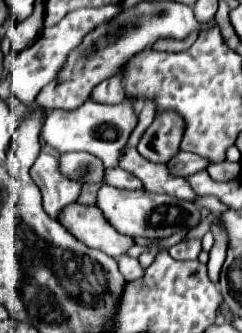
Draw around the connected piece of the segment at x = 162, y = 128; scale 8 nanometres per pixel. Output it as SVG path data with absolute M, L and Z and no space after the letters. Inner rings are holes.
M161 113L141 137L137 151L153 163L165 163L179 151L183 137L183 121L175 113Z

